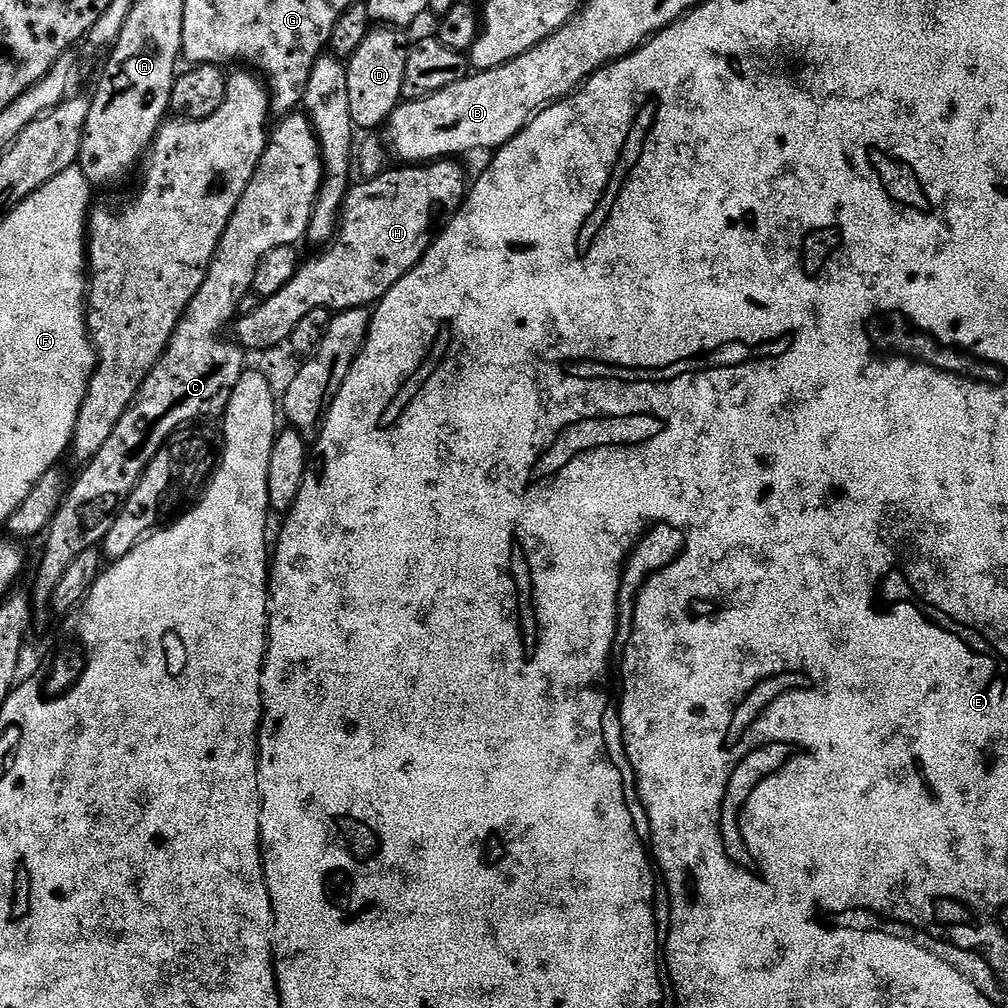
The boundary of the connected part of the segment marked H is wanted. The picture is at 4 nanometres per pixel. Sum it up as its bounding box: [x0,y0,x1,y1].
[234,158,464,354]

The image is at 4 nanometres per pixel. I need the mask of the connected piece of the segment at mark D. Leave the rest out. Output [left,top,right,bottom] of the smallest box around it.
[346,26,408,129]

